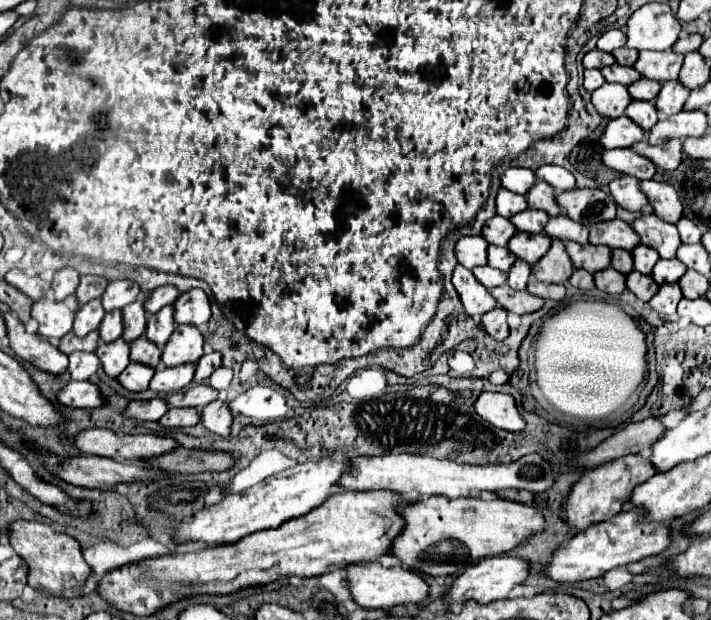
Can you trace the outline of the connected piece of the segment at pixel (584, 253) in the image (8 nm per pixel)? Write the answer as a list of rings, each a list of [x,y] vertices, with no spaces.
[[[572,241],[566,243],[566,253],[570,255],[574,269],[586,269],[588,273],[602,271],[610,265],[610,249],[604,245],[576,245]]]

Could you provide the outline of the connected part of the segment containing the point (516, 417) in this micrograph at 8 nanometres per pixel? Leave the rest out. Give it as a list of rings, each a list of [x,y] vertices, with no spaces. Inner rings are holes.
[[[482,393],[476,399],[474,409],[484,421],[504,431],[516,433],[516,431],[522,431],[526,425],[522,415],[516,409],[514,397],[506,393]]]

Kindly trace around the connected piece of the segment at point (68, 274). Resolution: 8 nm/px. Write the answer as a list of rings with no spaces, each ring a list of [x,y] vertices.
[[[60,269],[56,271],[54,275],[54,281],[52,281],[52,291],[54,291],[54,301],[64,301],[68,295],[72,295],[78,287],[78,273],[74,269]]]

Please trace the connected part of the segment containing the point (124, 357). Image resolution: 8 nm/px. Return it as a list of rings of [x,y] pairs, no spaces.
[[[120,337],[112,343],[100,343],[98,349],[96,349],[96,355],[102,363],[102,369],[108,377],[116,379],[124,367],[130,363],[130,345]]]

